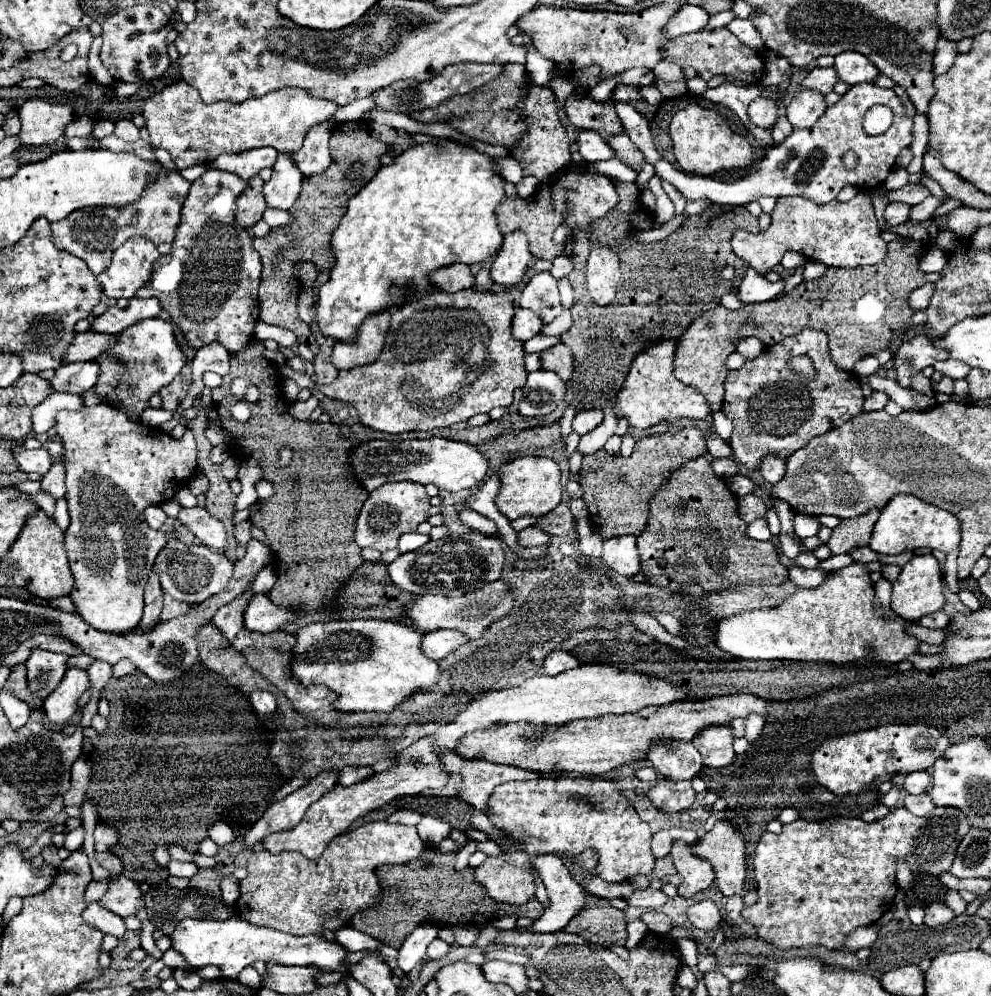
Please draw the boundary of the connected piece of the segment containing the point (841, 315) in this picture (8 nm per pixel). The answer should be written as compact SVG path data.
M897 235L889 243L889 255L885 263L839 269L829 267L827 273L813 281L799 283L793 291L765 301L765 303L745 303L741 309L727 309L717 305L697 317L677 341L675 367L673 373L679 381L699 389L711 409L721 409L723 405L723 383L725 383L725 359L735 351L737 341L745 337L757 337L763 345L779 343L789 335L797 335L803 329L821 329L829 335L831 361L843 369L853 371L853 367L867 355L877 355L887 349L893 337L911 327L915 309L909 305L909 293L925 285L925 273L919 267L923 253L929 243L911 237Z

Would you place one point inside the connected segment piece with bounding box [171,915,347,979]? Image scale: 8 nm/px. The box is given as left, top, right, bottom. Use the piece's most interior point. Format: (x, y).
(233, 944)

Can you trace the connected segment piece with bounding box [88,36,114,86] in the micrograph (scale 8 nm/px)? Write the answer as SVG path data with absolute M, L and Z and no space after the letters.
M100 36L95 37L90 49L88 68L92 77L101 85L109 86L114 81L109 71L104 68L101 60L99 59L99 53L102 47L102 38Z

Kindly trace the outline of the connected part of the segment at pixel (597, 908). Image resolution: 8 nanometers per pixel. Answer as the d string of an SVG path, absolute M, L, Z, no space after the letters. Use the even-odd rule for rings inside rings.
M587 893L587 907L575 915L563 929L565 933L575 933L589 943L609 947L609 945L625 945L627 929L625 915L619 909L613 909L607 899L599 899Z

